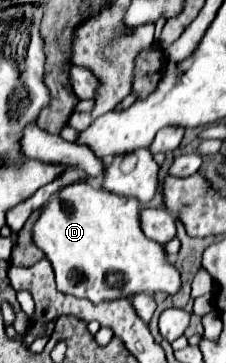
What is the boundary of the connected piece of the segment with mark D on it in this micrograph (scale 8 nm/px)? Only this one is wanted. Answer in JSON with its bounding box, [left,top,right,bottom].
[34,183,182,303]

